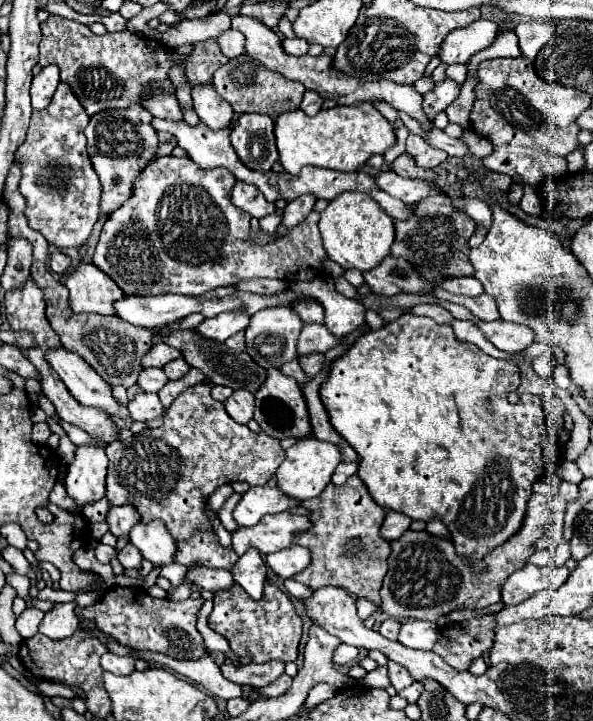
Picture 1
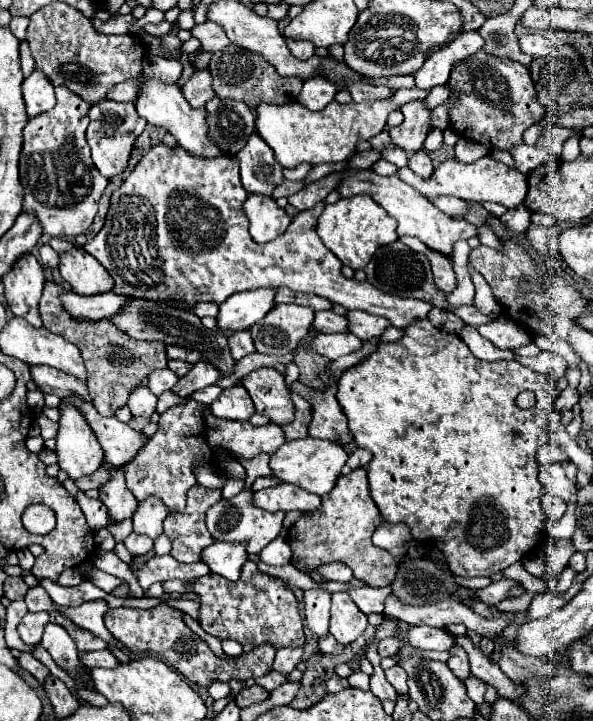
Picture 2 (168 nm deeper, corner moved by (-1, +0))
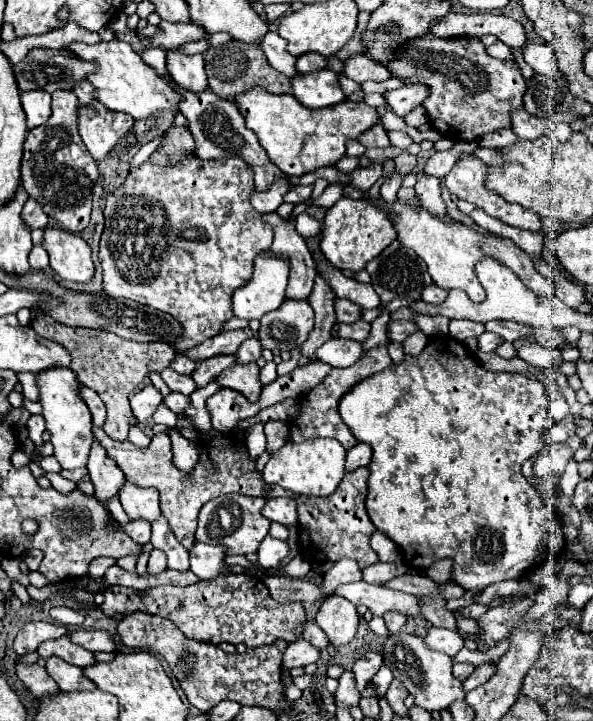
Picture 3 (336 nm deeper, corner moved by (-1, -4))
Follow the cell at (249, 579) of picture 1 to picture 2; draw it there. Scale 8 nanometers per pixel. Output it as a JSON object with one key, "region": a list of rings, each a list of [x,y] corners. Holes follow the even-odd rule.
{"region":[[[215,542],[201,550],[201,562],[209,566],[213,574],[219,574],[227,580],[239,580],[241,566],[247,560],[245,544],[241,542]]]}

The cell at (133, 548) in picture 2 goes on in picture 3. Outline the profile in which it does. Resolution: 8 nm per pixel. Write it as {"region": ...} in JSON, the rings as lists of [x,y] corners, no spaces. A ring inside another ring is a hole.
{"region":[[[131,520],[129,524],[123,526],[123,530],[137,542],[137,544],[147,544],[151,538],[151,526],[145,520]]]}

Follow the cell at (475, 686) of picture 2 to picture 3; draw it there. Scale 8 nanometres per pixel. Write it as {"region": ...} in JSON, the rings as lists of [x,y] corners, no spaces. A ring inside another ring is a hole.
{"region":[[[485,663],[477,666],[474,672],[462,682],[463,690],[467,693],[487,682],[495,673],[496,664]]]}

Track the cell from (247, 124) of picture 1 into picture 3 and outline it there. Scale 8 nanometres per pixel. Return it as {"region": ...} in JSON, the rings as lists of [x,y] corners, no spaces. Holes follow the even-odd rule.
{"region":[[[285,176],[277,178],[277,184],[273,184],[273,188],[265,190],[265,192],[251,192],[251,204],[257,212],[265,214],[265,212],[275,212],[279,208],[279,204],[283,202],[283,194],[289,190],[289,182],[285,180]]]}

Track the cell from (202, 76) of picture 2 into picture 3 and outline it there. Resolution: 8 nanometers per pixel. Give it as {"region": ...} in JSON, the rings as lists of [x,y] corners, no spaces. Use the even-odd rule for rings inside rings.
{"region":[[[169,50],[169,54],[167,54],[167,70],[169,70],[171,78],[185,90],[203,92],[203,90],[209,88],[203,54],[183,56],[183,54],[175,52],[175,50]]]}

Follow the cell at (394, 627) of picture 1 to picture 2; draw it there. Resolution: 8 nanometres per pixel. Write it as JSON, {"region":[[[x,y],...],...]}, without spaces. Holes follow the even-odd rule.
{"region":[[[385,638],[385,640],[381,640],[379,644],[377,644],[377,652],[379,652],[379,656],[381,658],[385,658],[385,656],[395,656],[399,650],[401,650],[401,642],[399,642],[399,638]]]}

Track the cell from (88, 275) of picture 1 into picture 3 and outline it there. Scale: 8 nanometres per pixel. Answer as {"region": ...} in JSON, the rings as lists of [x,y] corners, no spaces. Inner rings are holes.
{"region":[[[45,228],[45,250],[51,258],[51,268],[69,282],[89,284],[95,278],[91,248],[77,234],[63,232],[61,228]]]}

